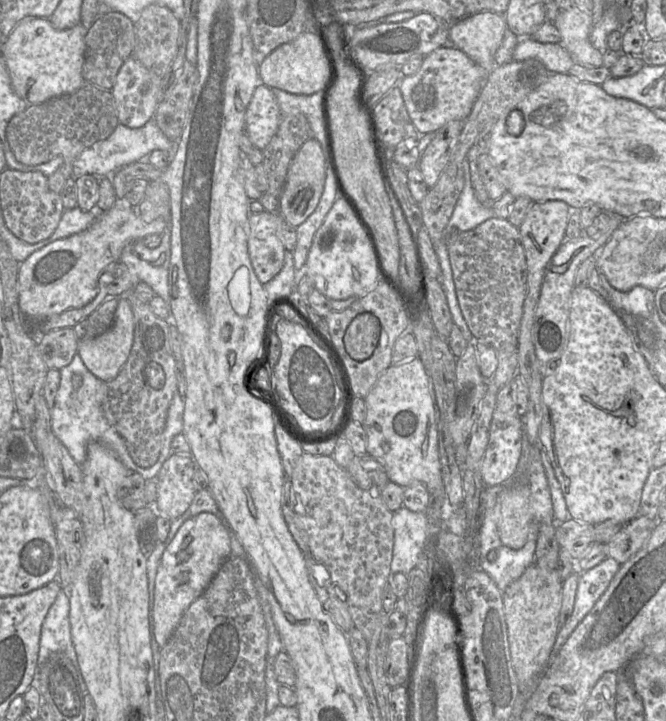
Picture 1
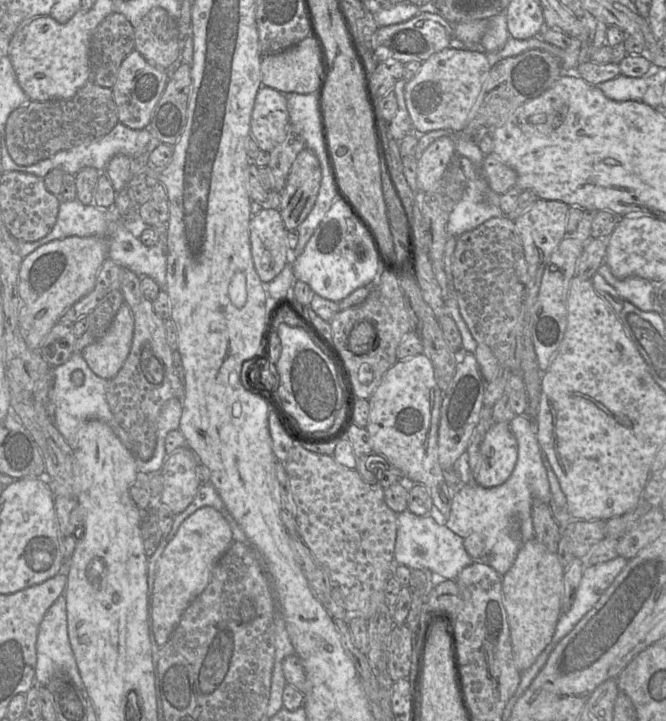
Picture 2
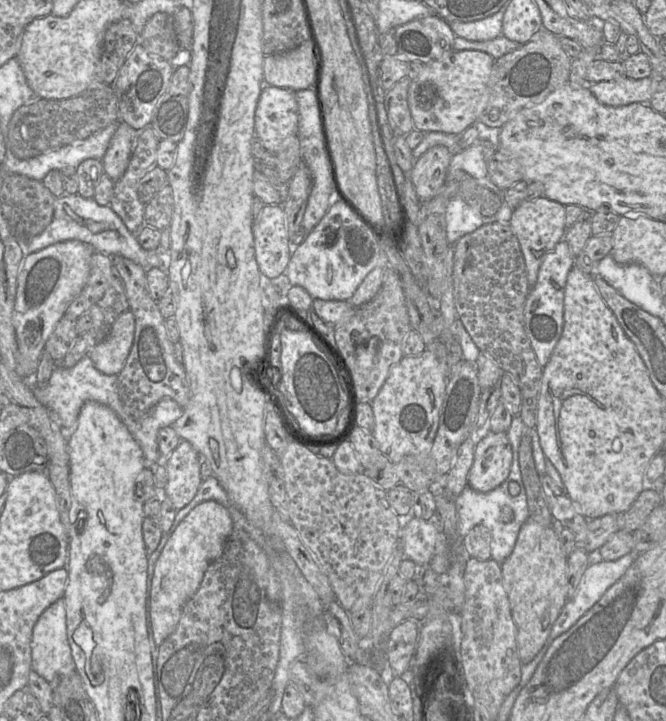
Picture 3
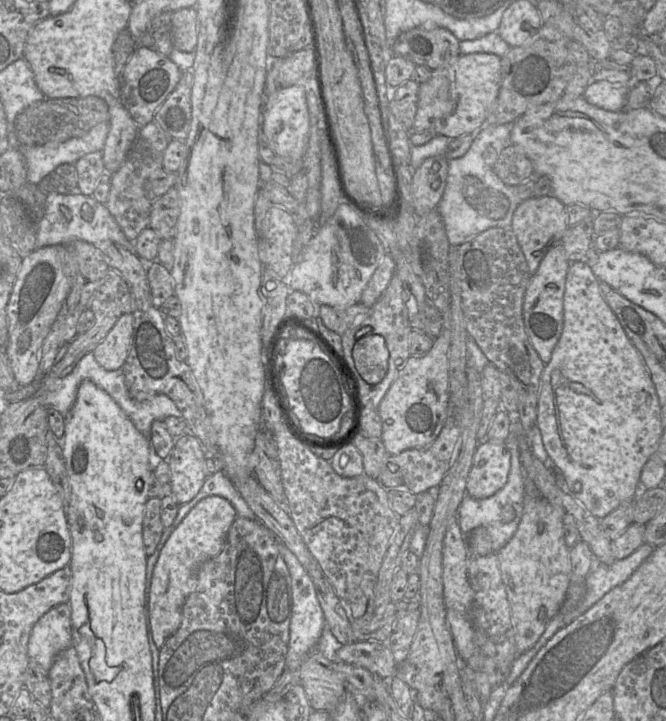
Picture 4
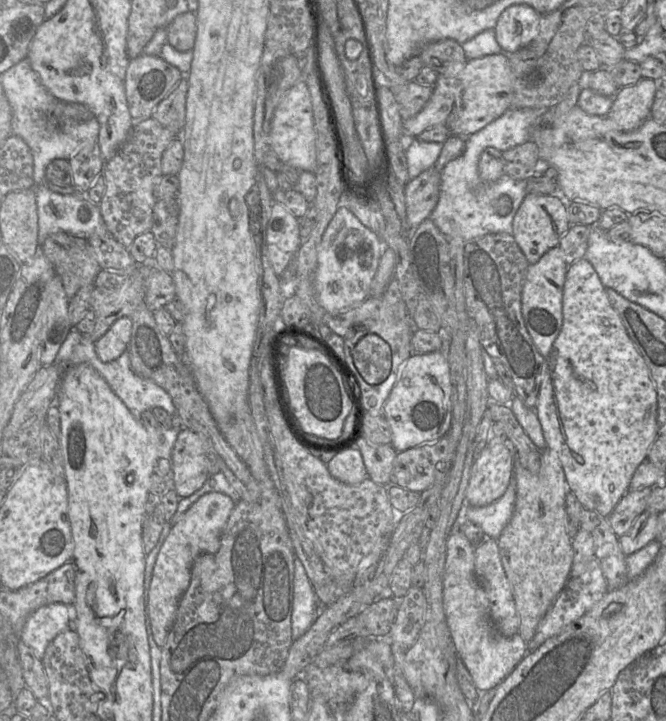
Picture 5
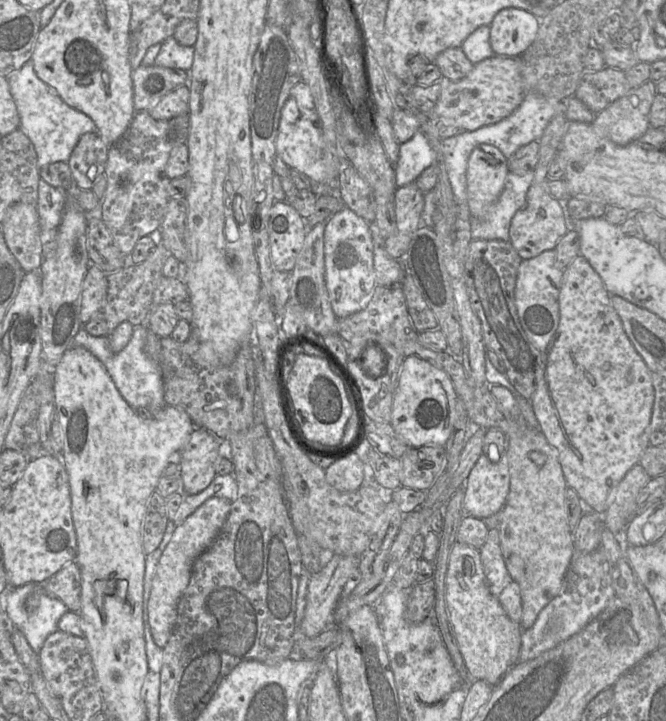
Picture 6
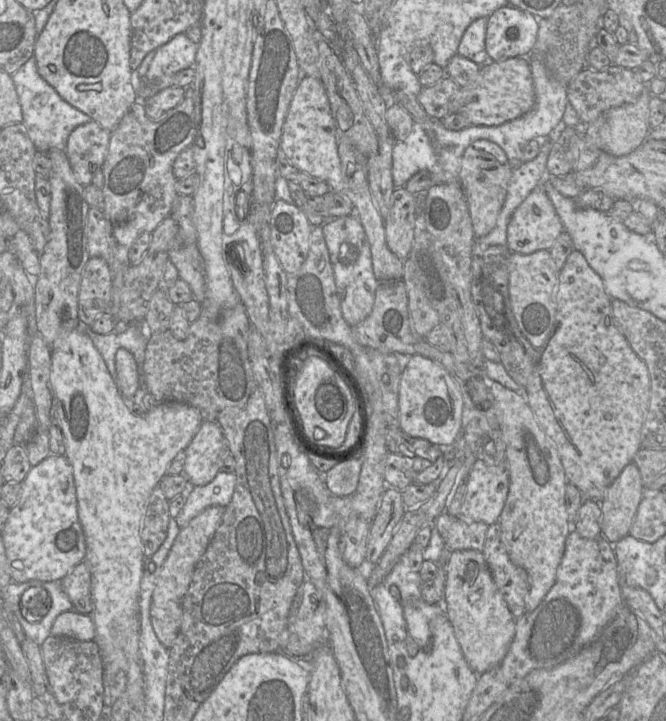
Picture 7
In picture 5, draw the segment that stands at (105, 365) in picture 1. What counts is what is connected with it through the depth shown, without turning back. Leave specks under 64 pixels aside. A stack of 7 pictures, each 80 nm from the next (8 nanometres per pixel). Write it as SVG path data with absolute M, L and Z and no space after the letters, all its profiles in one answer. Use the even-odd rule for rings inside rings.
M131 317L118 319L111 328L95 342L95 350L102 362L118 359L127 349L132 334Z

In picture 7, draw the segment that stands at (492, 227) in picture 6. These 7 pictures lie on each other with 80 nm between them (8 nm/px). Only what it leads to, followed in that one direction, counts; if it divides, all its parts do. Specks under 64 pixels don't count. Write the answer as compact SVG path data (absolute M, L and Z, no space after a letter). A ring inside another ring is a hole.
M550 138L540 139L538 155L533 160L512 170L504 204L497 217L496 225L487 235L476 238L479 244L486 246L507 245L507 226L513 212L540 181L545 183L551 177L547 173L546 164L552 146L553 141Z

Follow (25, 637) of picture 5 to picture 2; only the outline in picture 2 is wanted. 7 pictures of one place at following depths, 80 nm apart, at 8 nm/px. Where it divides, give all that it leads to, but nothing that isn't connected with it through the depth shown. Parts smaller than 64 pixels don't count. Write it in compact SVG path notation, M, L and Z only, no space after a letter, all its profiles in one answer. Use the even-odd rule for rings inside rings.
M64 595L59 596L55 600L47 610L39 625L36 640L36 655L35 684L46 686L55 674L67 674L81 691L84 698L88 698L88 692L79 674L76 660L69 642L66 598Z

